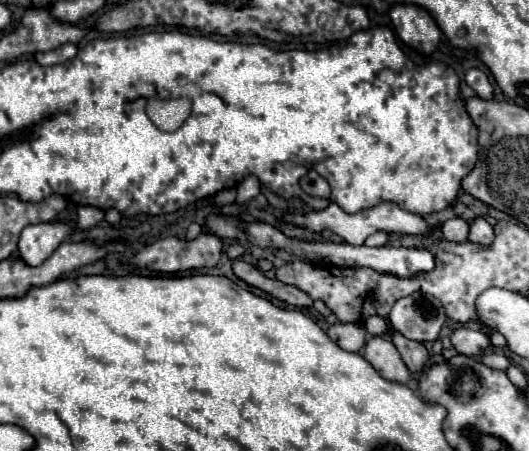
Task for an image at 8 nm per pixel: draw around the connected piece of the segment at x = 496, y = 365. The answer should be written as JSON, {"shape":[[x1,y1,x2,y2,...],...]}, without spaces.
{"shape":[[493,352,493,354,483,354,481,358,479,358,479,362,481,364,485,364,485,366,489,366,489,368,493,368,493,370,507,370,509,368,509,360,503,356,503,354,499,354,499,352]]}

